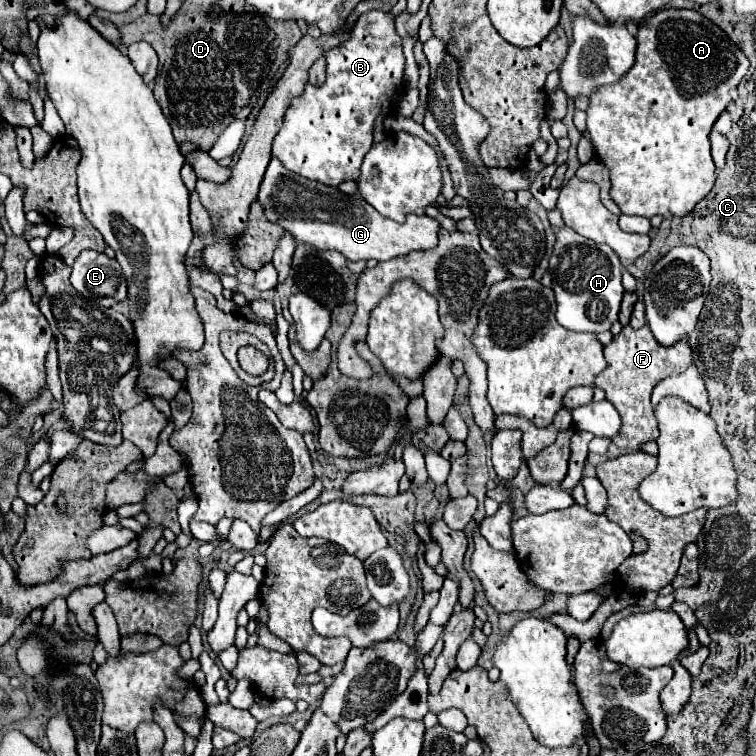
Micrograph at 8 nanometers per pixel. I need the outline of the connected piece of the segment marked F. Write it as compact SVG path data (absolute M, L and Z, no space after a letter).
M628 325L622 329L620 335L614 337L608 347L604 347L604 357L608 367L602 371L602 375L596 377L594 385L606 391L606 399L618 409L622 417L622 427L612 441L620 449L638 451L644 443L658 439L658 423L650 403L650 393L654 385L670 375L682 373L692 363L692 349L686 339L678 341L674 347L662 347L654 339L648 325L640 329L632 329Z

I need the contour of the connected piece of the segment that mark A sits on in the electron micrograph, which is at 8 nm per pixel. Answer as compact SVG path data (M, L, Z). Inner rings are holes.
M662 9L648 17L636 35L638 49L632 69L618 81L594 89L586 109L588 133L596 159L610 171L610 195L626 215L688 215L702 201L712 185L716 167L710 155L710 129L726 105L732 91L748 73L748 59L740 47L710 19L698 11Z

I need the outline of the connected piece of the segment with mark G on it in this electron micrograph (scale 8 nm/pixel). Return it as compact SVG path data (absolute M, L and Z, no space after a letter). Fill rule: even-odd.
M278 159L270 161L258 199L266 219L286 229L298 243L312 245L320 251L340 251L350 261L388 261L414 249L432 249L440 229L438 221L424 213L408 215L404 223L394 223L394 219L374 211L360 195L346 195L336 187L294 175Z

